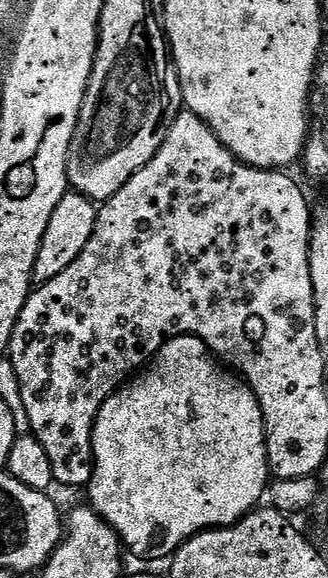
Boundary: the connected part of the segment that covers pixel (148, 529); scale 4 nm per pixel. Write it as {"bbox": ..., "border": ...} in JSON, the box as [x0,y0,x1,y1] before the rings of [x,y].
{"bbox":[88,334,270,559],"border":[[[181,334],[168,339],[141,373],[131,377],[110,395],[109,400],[100,408],[98,419],[94,421],[94,475],[90,478],[88,487],[90,493],[88,502],[92,509],[117,532],[123,547],[129,553],[131,550],[138,558],[169,559],[175,550],[179,550],[188,539],[202,533],[203,530],[216,530],[220,526],[236,524],[261,503],[258,501],[267,493],[270,477],[270,464],[266,460],[266,425],[256,396],[241,377],[235,376],[229,369],[219,365],[211,357],[207,346],[191,334]]]}

